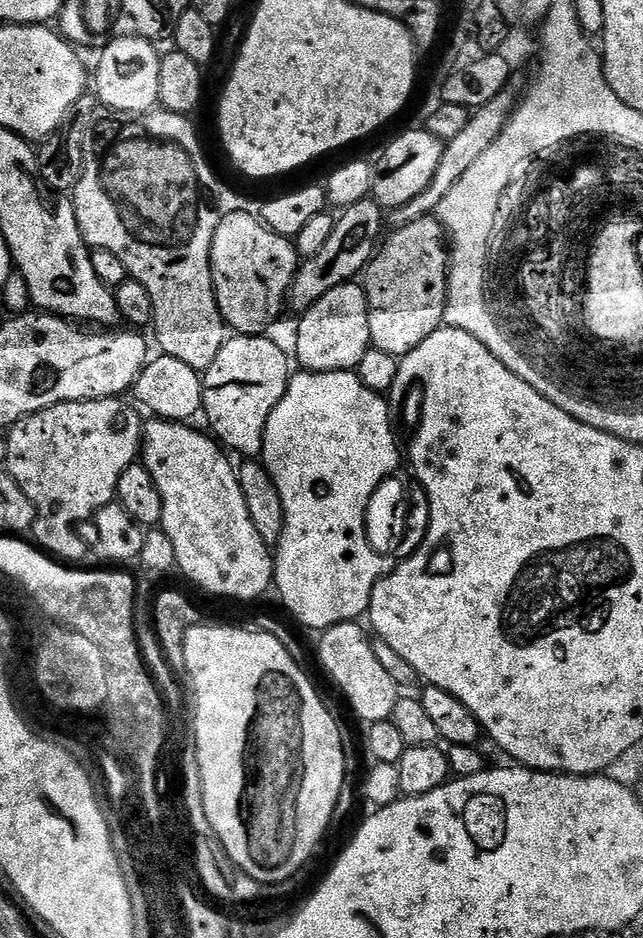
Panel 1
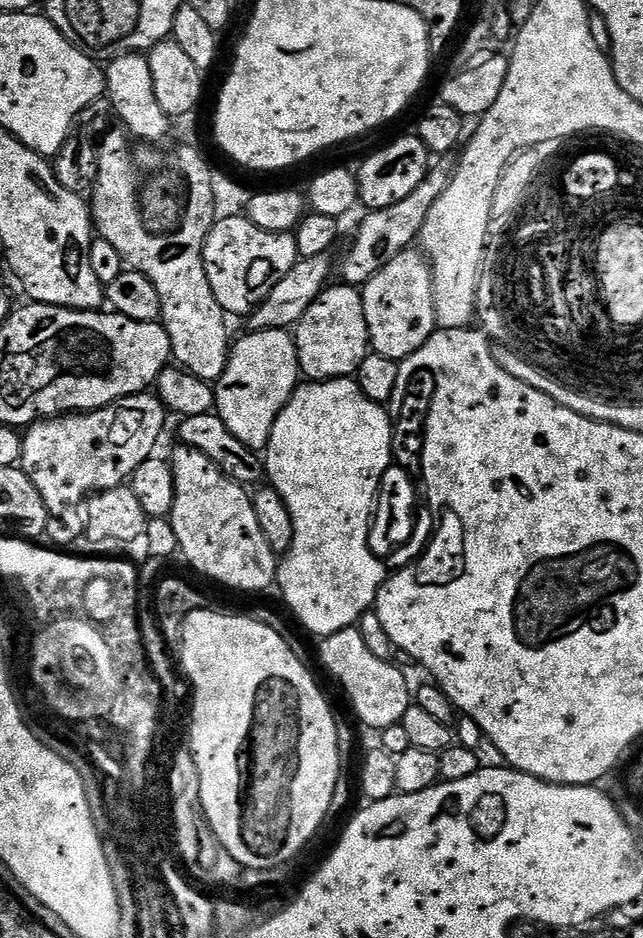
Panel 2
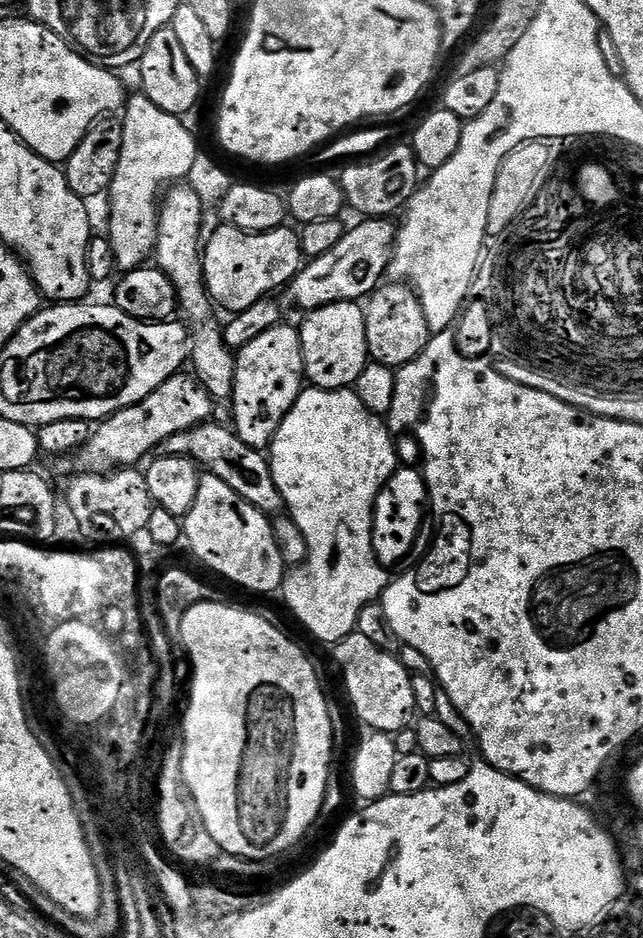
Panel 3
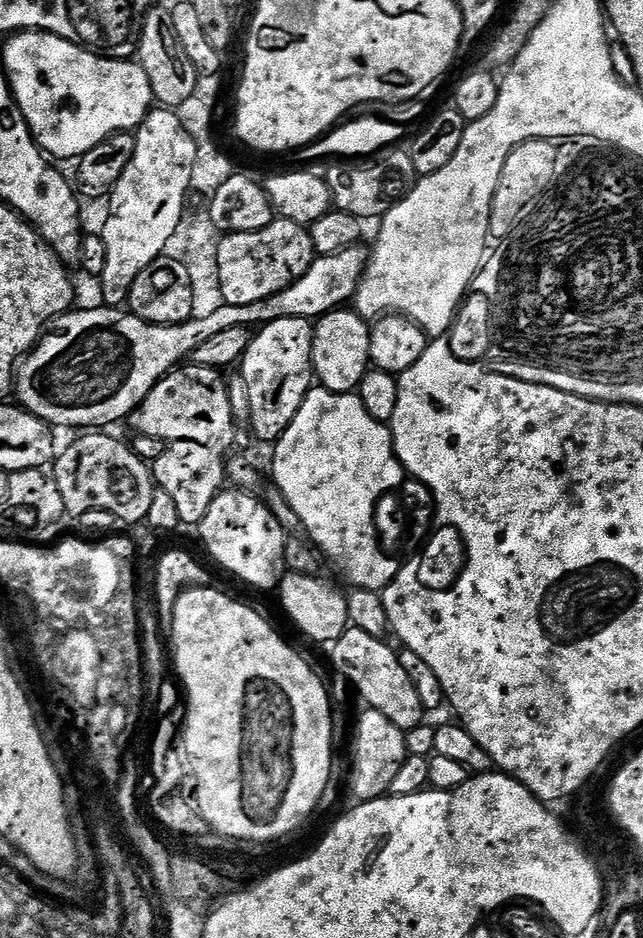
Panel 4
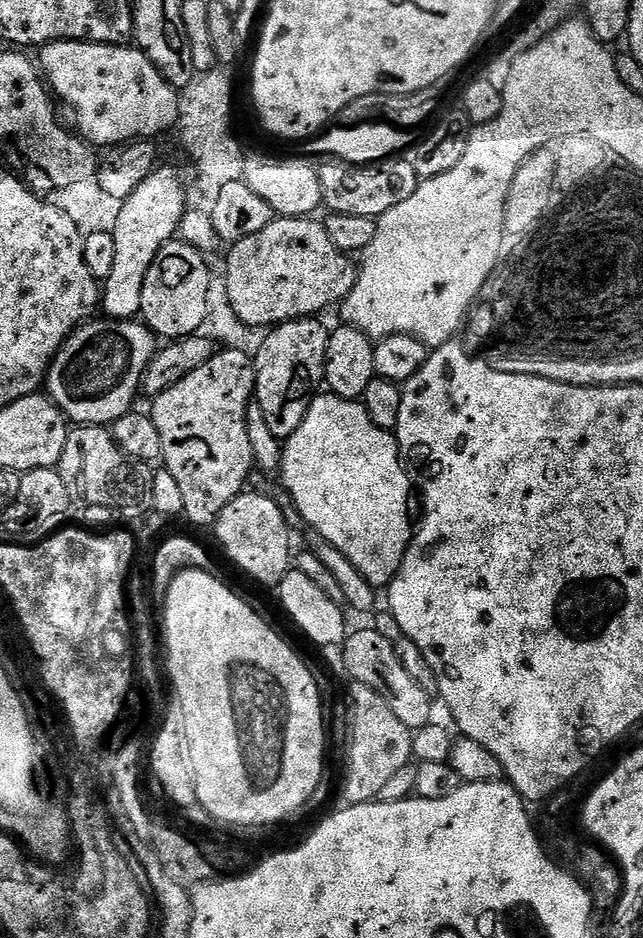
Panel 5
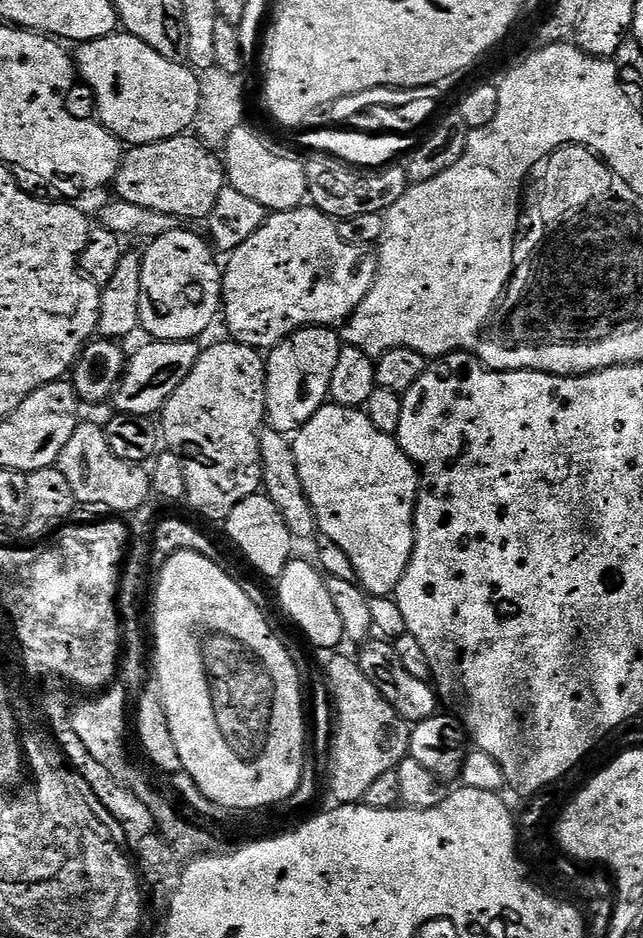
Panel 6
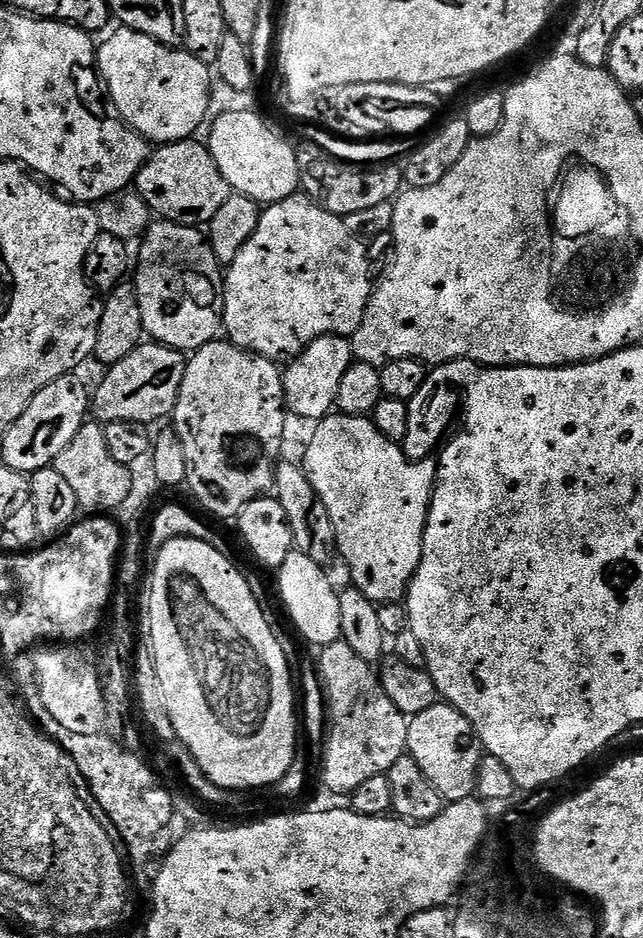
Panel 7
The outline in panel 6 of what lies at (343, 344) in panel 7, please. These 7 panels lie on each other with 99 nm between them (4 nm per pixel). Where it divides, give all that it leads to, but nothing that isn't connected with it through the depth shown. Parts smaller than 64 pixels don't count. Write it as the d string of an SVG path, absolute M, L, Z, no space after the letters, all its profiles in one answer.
M309 326L285 338L267 353L266 400L268 410L267 423L274 430L285 434L295 434L301 426L310 422L314 414L324 404L329 403L330 378L334 378L334 365L342 347L339 331L328 326Z

